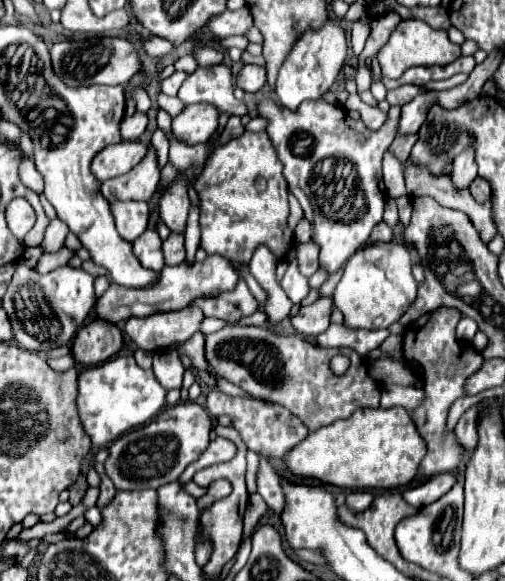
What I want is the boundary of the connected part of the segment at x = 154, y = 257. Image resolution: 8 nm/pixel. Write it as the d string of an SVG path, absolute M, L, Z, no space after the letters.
M146 230L134 244L134 256L138 256L138 262L144 268L150 268L154 272L160 272L164 266L164 256L162 256L162 240L156 232Z

